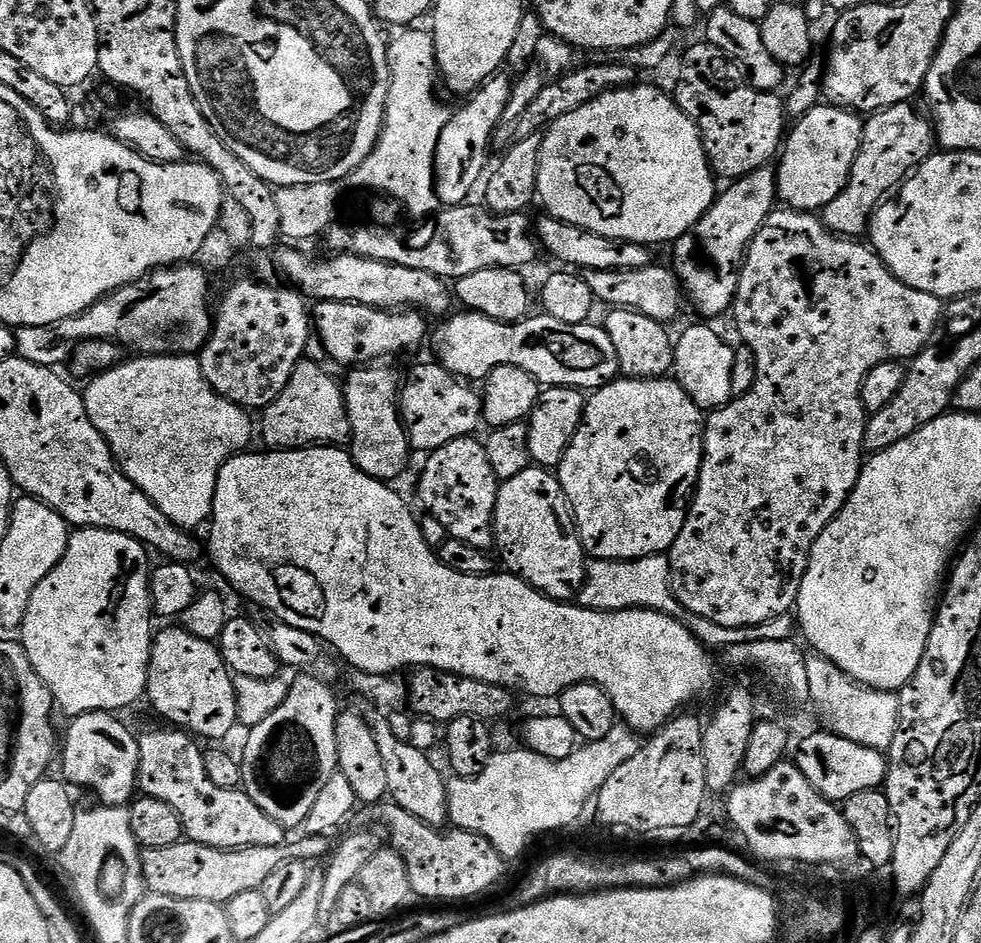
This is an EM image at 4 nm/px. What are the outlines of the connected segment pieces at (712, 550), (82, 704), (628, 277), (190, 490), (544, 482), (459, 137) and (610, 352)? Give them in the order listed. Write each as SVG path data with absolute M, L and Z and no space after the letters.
M780 206L766 218L758 234L754 234L748 253L744 255L736 301L732 304L730 316L736 319L736 328L744 339L741 340L743 347L750 349L756 359L754 386L745 396L736 396L725 408L707 413L704 421L704 461L700 467L700 481L696 484L696 491L690 501L686 522L666 553L672 592L683 611L693 617L706 619L722 627L754 627L756 624L769 623L771 619L791 613L795 609L810 550L818 534L822 534L822 530L826 530L826 526L830 526L832 519L844 509L844 503L850 498L860 477L860 456L865 455L864 431L869 417L860 397L864 380L874 366L884 364L887 360L907 361L917 356L923 348L929 347L933 343L932 335L935 334L940 319L941 324L945 319L945 301L939 300L934 294L926 294L903 284L884 265L884 259L875 250L867 243L860 243L864 242L829 232L819 215Z
M78 528L69 535L66 554L62 558L62 562L58 562L58 566L54 566L54 570L50 570L50 574L46 574L46 578L42 578L38 590L34 590L18 636L21 636L19 636L19 639L23 643L24 653L30 658L38 678L42 678L42 682L48 687L53 701L58 705L59 711L61 708L64 712L72 712L73 717L81 716L83 712L116 714L119 713L119 708L128 708L139 696L141 699L145 695L154 639L154 627L152 628L152 620L154 621L152 606L153 565L148 564L148 556L150 557L149 549L141 544L139 540L135 540L133 536L127 536L121 532L102 530L101 528Z
M659 262L642 266L642 270L592 270L583 269L586 286L594 290L597 301L601 305L608 304L609 309L629 308L635 312L646 314L665 326L671 325L671 320L680 316L680 311L686 308L684 289L680 287L680 279L671 267L663 268Z
M144 354L91 377L82 395L90 422L106 438L120 469L179 528L197 530L212 518L216 487L222 466L230 457L247 449L252 440L252 420L247 411L222 398L206 382L195 355Z
M533 466L503 481L496 495L492 527L495 551L500 551L500 560L511 575L525 580L551 600L572 602L579 597L589 561L559 475Z
M500 72L480 86L467 100L462 110L457 110L447 122L435 152L436 192L445 207L460 205L469 201L474 188L483 181L488 166L488 148L492 136L503 123L506 106L509 105L513 79Z
M460 312L443 321L436 336L439 363L460 379L482 382L502 365L526 370L544 388L595 390L619 377L614 342L601 325L561 322L543 312L524 317L514 324L502 323L481 312Z

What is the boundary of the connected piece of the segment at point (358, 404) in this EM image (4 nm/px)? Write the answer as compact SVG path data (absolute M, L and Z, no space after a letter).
M360 366L348 376L348 385L343 385L345 406L348 408L349 424L352 427L350 451L352 461L370 478L396 482L408 464L408 429L400 415L401 377L396 377L388 366Z

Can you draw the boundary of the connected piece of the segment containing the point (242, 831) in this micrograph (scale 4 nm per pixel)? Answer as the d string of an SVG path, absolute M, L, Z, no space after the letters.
M172 726L163 727L139 737L138 778L140 782L138 788L143 795L166 802L180 815L183 835L191 843L222 850L246 846L278 846L285 843L285 828L278 822L274 822L274 818L270 818L270 814L261 810L243 790L214 786L214 782L210 782L210 777L206 775L204 752L202 748L199 748L201 745L189 733Z

